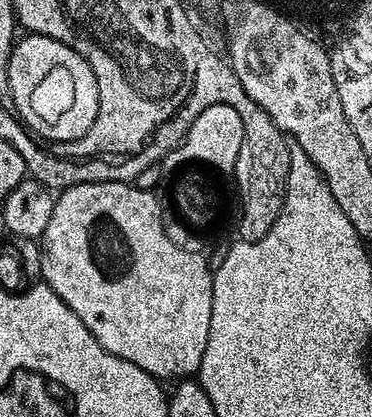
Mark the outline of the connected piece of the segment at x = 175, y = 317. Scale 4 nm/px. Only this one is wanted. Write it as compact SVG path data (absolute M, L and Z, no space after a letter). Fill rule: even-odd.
M127 181L82 183L58 192L53 217L49 217L41 240L41 279L85 321L85 329L113 357L133 361L137 369L145 369L160 381L186 380L198 372L201 357L205 357L205 341L209 341L213 271L206 254L186 251L167 236L158 197L131 186L135 185Z

